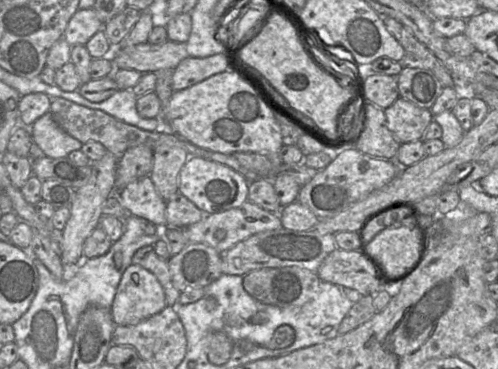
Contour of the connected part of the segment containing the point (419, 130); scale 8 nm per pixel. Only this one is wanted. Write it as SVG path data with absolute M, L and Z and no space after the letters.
M401 97L384 110L387 127L400 144L422 140L433 120L430 109L421 108Z

